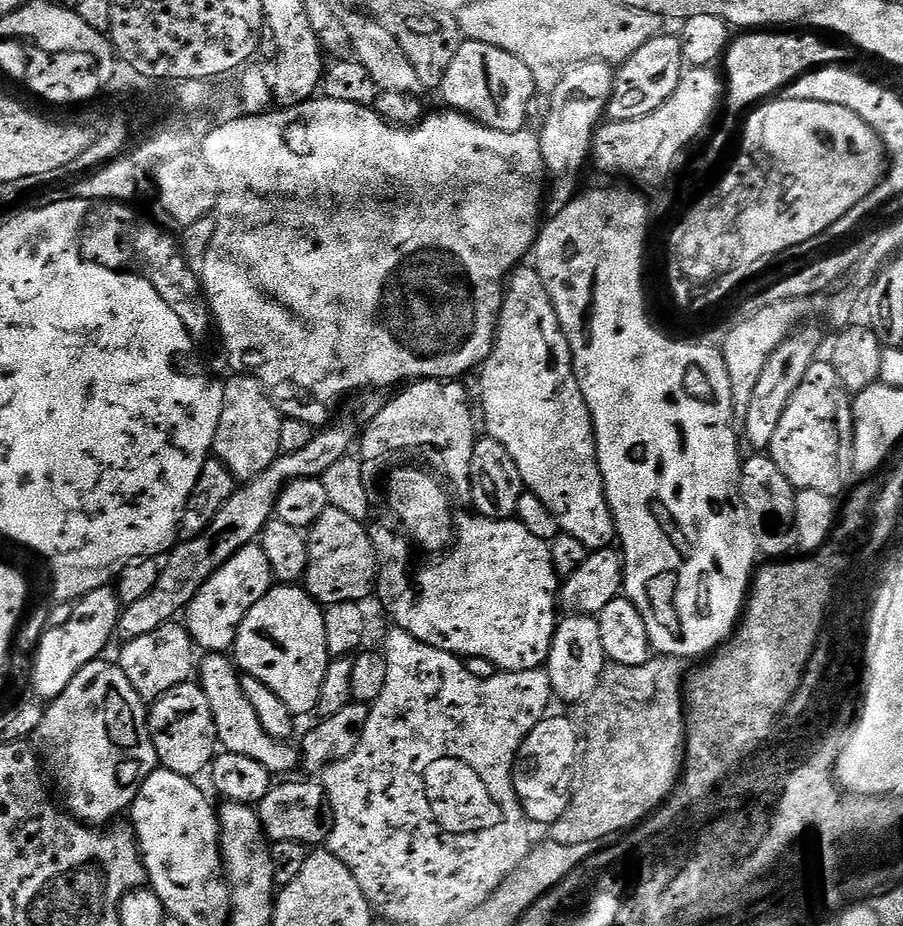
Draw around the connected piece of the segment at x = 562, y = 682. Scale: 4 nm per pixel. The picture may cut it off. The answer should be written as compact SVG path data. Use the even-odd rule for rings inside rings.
M568 616L556 625L550 646L546 671L552 683L552 695L557 701L565 700L568 706L583 703L594 694L604 676L606 657L602 646L602 630L595 616Z

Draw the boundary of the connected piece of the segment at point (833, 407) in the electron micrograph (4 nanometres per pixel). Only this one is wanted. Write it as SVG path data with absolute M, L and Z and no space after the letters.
M817 359L810 370L806 370L786 406L786 414L778 421L778 431L768 452L774 466L778 466L792 487L799 491L818 490L818 494L836 498L849 487L848 475L854 472L852 400L827 359Z

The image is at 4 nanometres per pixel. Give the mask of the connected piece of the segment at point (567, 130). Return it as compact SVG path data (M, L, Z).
M592 61L572 68L549 93L548 112L544 126L538 132L548 183L542 208L549 219L557 217L578 194L580 174L585 162L591 157L594 134L607 111L614 80L615 71L611 65Z

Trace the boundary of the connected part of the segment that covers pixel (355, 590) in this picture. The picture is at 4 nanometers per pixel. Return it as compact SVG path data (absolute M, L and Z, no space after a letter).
M329 507L322 510L322 518L307 529L308 569L304 572L303 583L317 604L360 604L373 595L378 565L369 529L364 528L363 523L350 518L345 511Z

